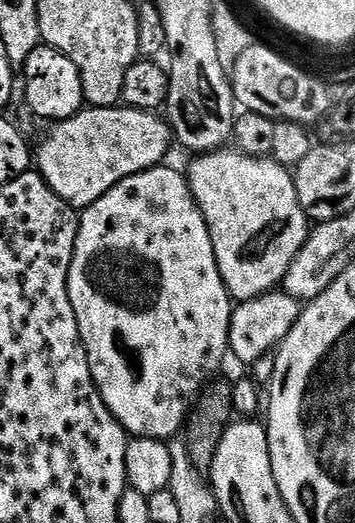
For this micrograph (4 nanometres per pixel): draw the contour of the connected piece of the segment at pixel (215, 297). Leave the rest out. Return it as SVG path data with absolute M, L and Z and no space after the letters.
M170 165L152 167L143 173L135 173L135 177L127 177L112 187L99 201L80 212L77 225L75 253L71 257L69 270L69 296L71 309L75 309L75 321L79 325L81 340L91 365L93 386L103 397L109 412L114 415L130 436L139 439L159 439L169 441L184 428L186 419L193 409L197 396L205 390L213 375L229 355L229 330L235 306L229 298L227 285L223 285L223 277L219 277L219 265L215 261L215 249L211 245L209 226L198 209L195 197L189 188L189 180Z

